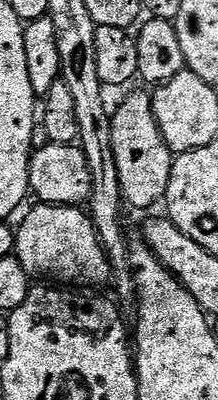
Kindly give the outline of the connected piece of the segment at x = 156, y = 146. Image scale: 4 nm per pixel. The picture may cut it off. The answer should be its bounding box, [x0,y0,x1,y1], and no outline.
[112,91,175,207]

